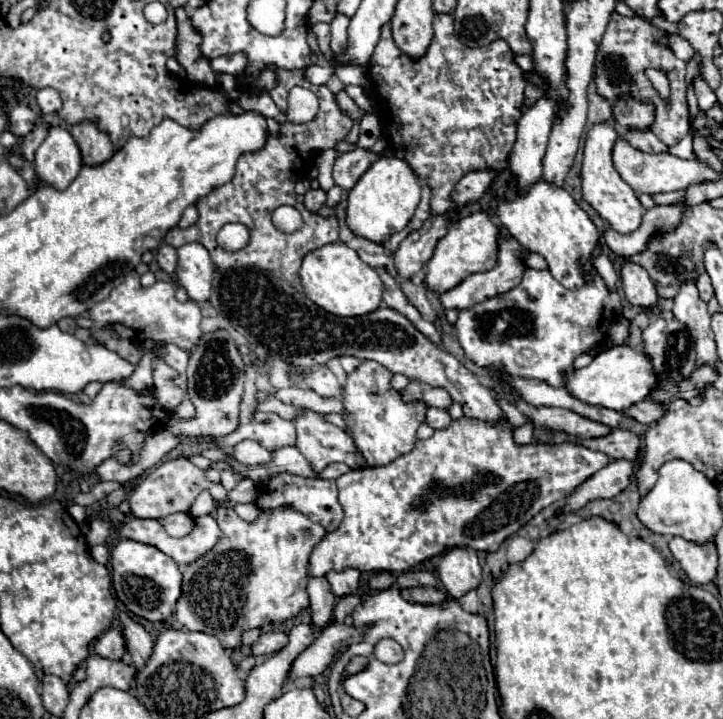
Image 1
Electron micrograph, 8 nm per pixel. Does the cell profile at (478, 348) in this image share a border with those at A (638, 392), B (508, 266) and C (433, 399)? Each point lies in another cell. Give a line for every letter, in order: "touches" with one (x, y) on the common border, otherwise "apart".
A: touches (563, 375)
B: touches (496, 294)
C: apart

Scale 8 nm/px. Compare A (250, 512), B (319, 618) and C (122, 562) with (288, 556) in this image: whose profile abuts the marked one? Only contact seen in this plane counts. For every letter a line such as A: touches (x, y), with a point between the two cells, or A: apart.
A: touches (243, 519)
B: touches (307, 592)
C: touches (181, 591)

